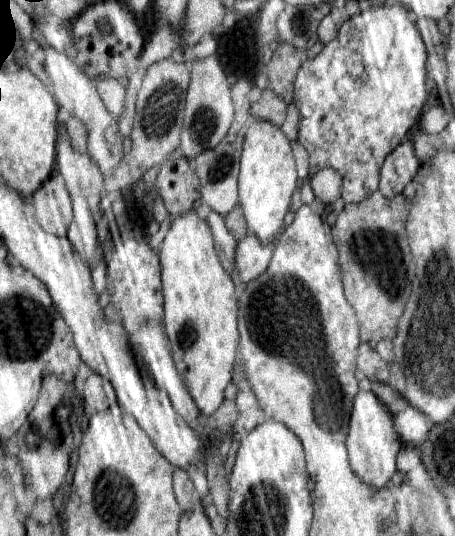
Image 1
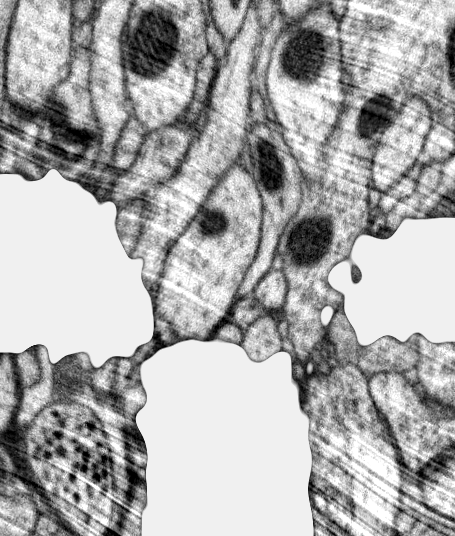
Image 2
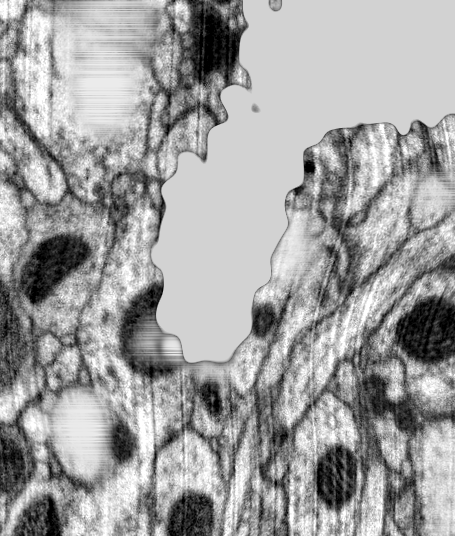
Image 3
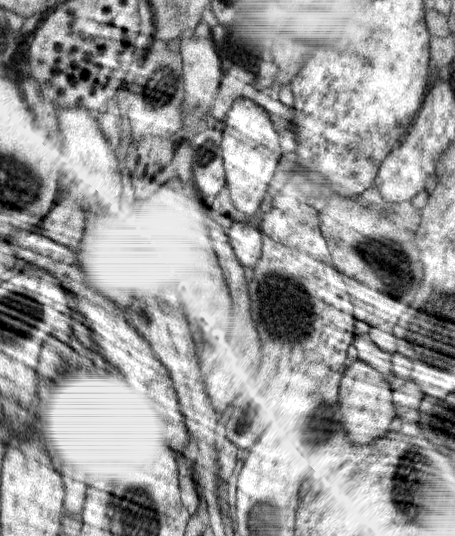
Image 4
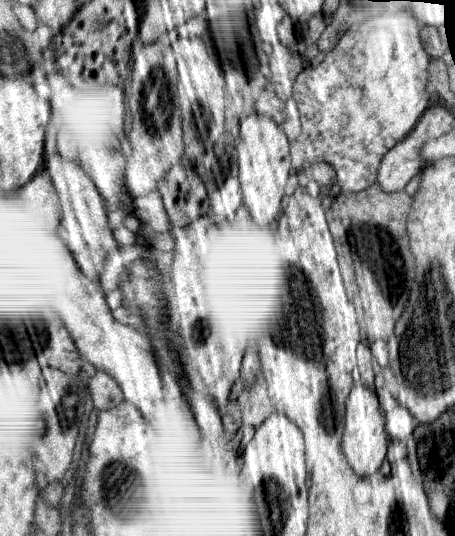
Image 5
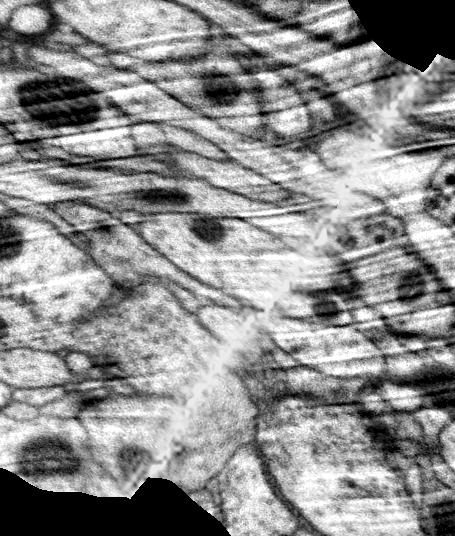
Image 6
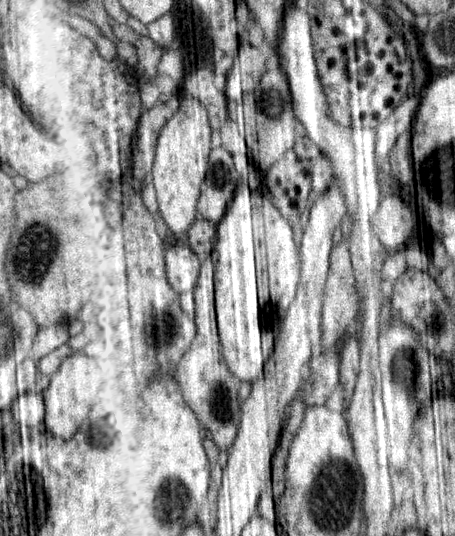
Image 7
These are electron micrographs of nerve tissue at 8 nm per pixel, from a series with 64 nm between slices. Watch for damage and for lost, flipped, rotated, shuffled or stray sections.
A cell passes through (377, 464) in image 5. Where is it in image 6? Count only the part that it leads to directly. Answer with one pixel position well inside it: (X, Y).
(20, 368)

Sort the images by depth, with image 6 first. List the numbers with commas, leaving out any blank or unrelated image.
6, 7, 2, 4, 3, 5, 1

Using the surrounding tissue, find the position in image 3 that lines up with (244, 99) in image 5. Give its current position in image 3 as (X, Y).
(210, 98)

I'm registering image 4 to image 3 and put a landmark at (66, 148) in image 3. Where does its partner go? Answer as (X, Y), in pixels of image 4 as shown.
(373, 139)

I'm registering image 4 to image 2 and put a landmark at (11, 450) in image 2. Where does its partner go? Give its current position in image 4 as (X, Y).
(12, 58)

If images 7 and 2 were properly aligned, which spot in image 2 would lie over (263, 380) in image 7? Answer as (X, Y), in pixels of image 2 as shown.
(225, 171)

